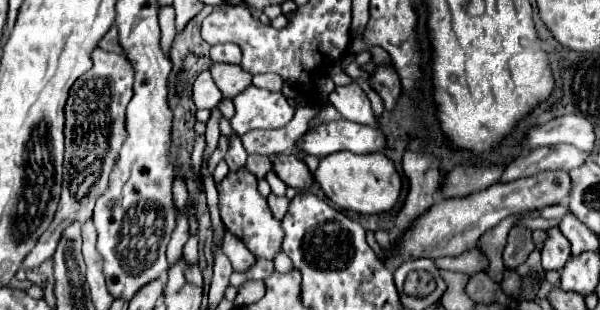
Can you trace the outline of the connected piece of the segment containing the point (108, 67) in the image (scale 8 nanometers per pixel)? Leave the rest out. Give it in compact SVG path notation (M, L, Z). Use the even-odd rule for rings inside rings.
M101 48L91 54L93 68L85 72L69 90L65 104L65 174L63 192L57 214L49 230L37 240L37 246L25 258L25 268L37 268L43 260L53 256L61 230L69 222L81 222L93 218L97 198L109 188L109 174L119 158L119 150L127 138L125 130L125 106L133 96L133 68L123 54L105 52Z

